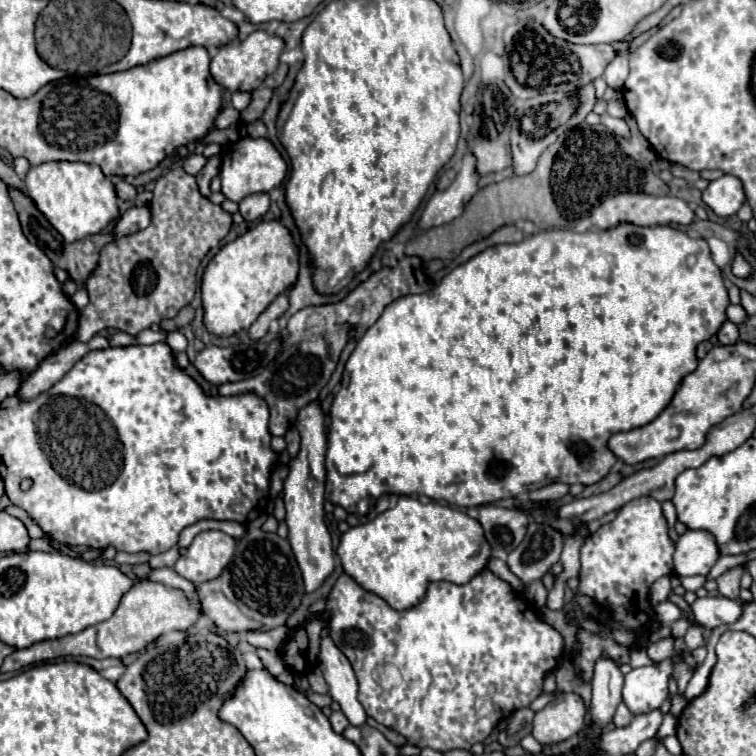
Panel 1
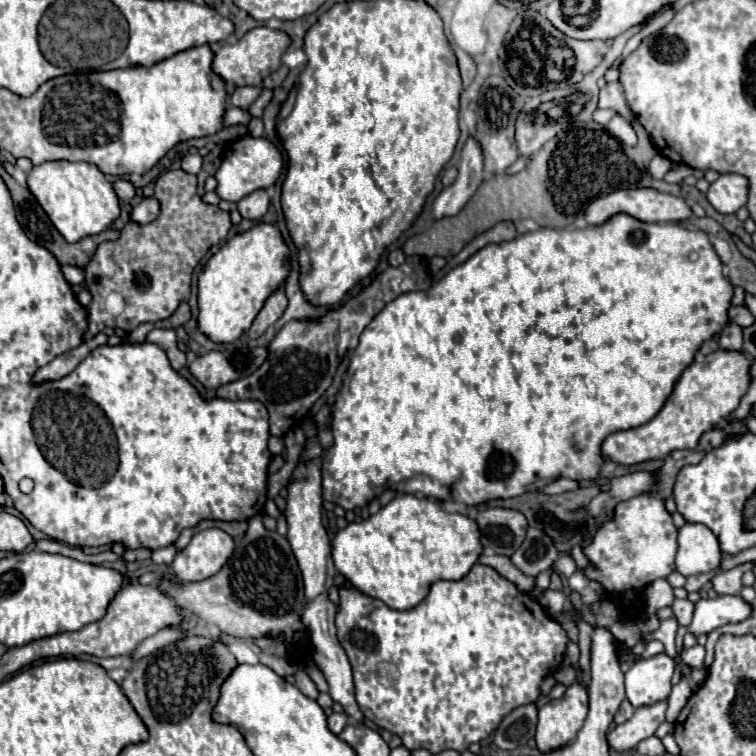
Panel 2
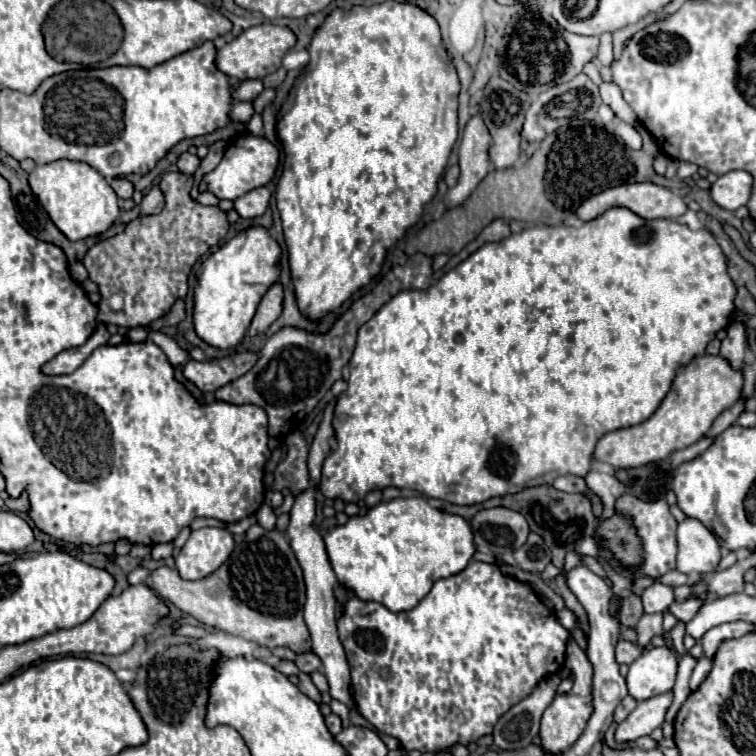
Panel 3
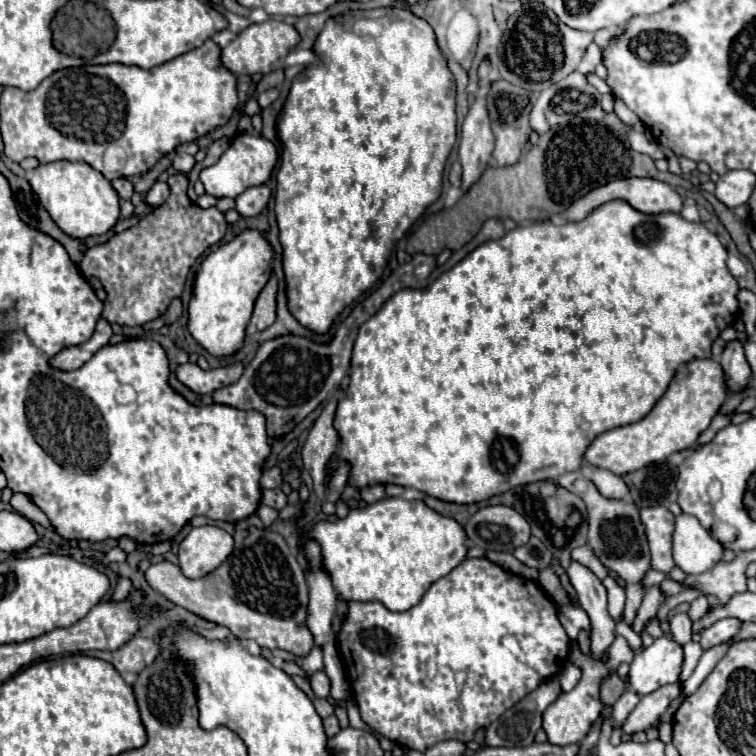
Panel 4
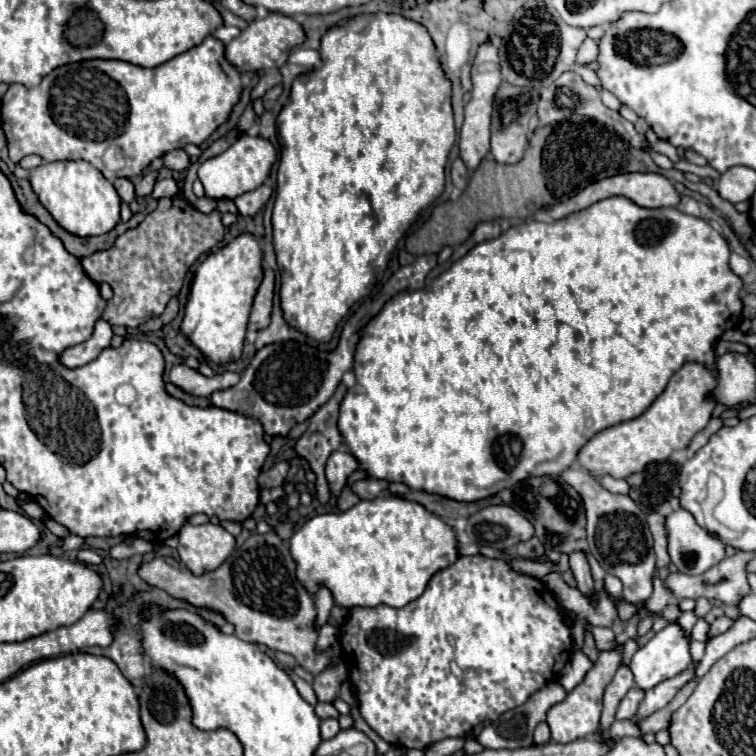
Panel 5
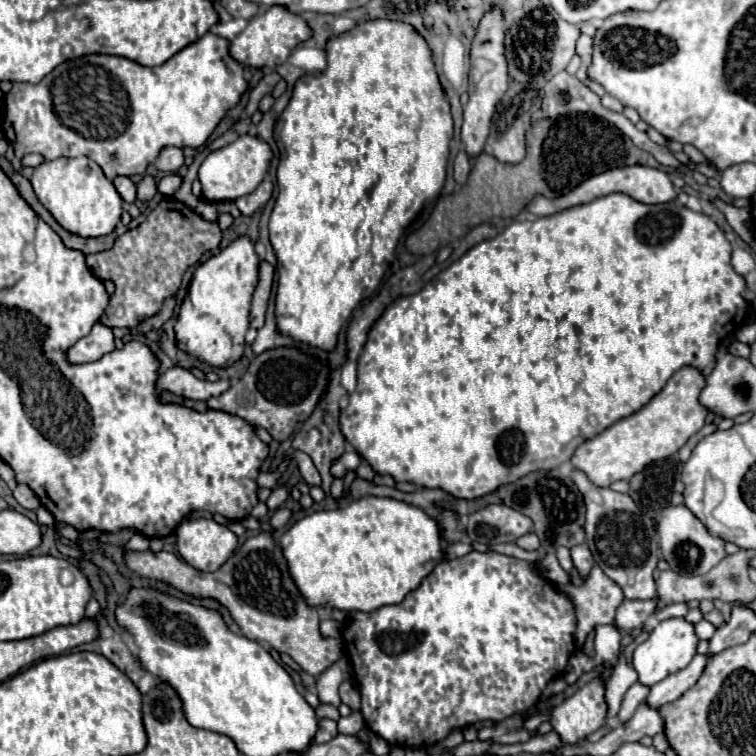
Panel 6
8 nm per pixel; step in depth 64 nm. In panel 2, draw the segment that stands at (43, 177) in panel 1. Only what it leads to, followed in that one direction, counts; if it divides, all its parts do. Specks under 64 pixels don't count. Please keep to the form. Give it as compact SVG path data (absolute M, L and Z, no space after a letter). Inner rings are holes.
M68 160L44 162L40 166L34 166L28 174L28 188L48 214L50 222L68 242L78 242L86 236L100 234L120 216L118 196L112 184L94 164Z

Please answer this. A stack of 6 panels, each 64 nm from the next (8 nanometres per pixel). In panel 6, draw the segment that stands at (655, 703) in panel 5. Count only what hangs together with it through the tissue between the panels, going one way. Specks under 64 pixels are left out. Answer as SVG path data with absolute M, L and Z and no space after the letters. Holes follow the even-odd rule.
M696 654L692 658L692 662L684 670L672 674L672 676L666 676L662 682L654 684L650 688L648 698L646 698L648 706L660 708L660 706L664 706L664 704L674 702L676 698L680 698L688 688L692 688L698 682L698 678L702 676L702 672L704 672L704 668L706 668L708 662L710 662L708 654Z

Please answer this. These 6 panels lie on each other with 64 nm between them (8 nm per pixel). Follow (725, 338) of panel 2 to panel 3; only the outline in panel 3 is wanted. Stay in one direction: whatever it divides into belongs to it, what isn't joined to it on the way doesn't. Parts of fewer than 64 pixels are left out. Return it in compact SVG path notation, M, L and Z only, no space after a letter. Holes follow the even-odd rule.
M734 322L728 326L728 336L722 340L720 356L728 360L728 364L736 370L744 366L744 350L746 350L746 328L742 322Z

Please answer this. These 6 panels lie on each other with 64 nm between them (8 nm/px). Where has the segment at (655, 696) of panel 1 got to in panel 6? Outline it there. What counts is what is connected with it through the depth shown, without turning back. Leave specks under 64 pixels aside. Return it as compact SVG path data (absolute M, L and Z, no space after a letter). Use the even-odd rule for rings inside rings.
M668 618L662 620L652 632L650 636L634 650L634 660L632 666L638 672L638 680L646 686L654 686L656 682L664 680L666 676L686 668L690 664L690 660L696 654L696 646L698 646L698 636L694 630L694 624L690 624L684 618Z

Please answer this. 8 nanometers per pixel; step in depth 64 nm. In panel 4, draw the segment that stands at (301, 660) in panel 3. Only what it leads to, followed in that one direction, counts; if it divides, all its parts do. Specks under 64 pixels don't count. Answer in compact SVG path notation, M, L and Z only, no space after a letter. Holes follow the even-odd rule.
M314 646L312 652L306 656L306 658L296 658L296 664L300 668L304 668L306 672L316 672L316 670L322 670L324 664L322 664L322 648L320 646Z

